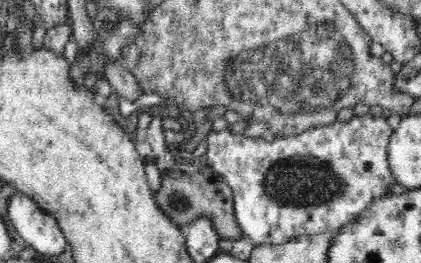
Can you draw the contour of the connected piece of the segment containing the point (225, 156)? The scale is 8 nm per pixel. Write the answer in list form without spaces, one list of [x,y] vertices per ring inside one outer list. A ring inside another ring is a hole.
[[[155,112],[148,128],[145,129],[152,153],[158,156],[156,164],[160,172],[178,170],[184,174],[220,175],[225,184],[232,189],[238,225],[242,227],[246,239],[254,247],[280,245],[312,234],[326,234],[326,232],[336,234],[341,230],[340,228],[358,220],[360,214],[363,214],[372,202],[393,194],[392,186],[399,184],[388,158],[388,150],[395,131],[386,118],[370,112],[362,117],[354,116],[347,122],[337,120],[332,125],[313,127],[303,134],[279,137],[272,142],[262,139],[268,131],[264,122],[250,122],[248,126],[240,126],[239,119],[230,125],[230,130],[209,132],[204,140],[208,146],[207,152],[200,160],[194,160],[190,155],[177,156],[166,147],[161,120],[160,115]]]

